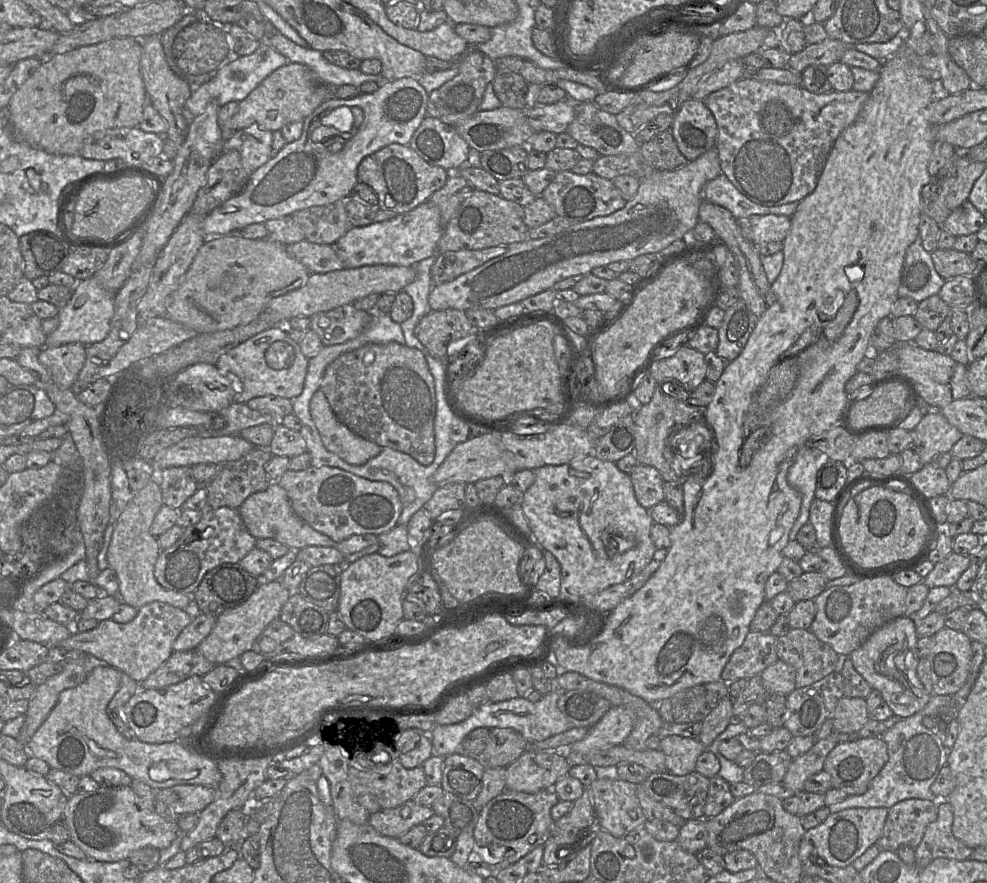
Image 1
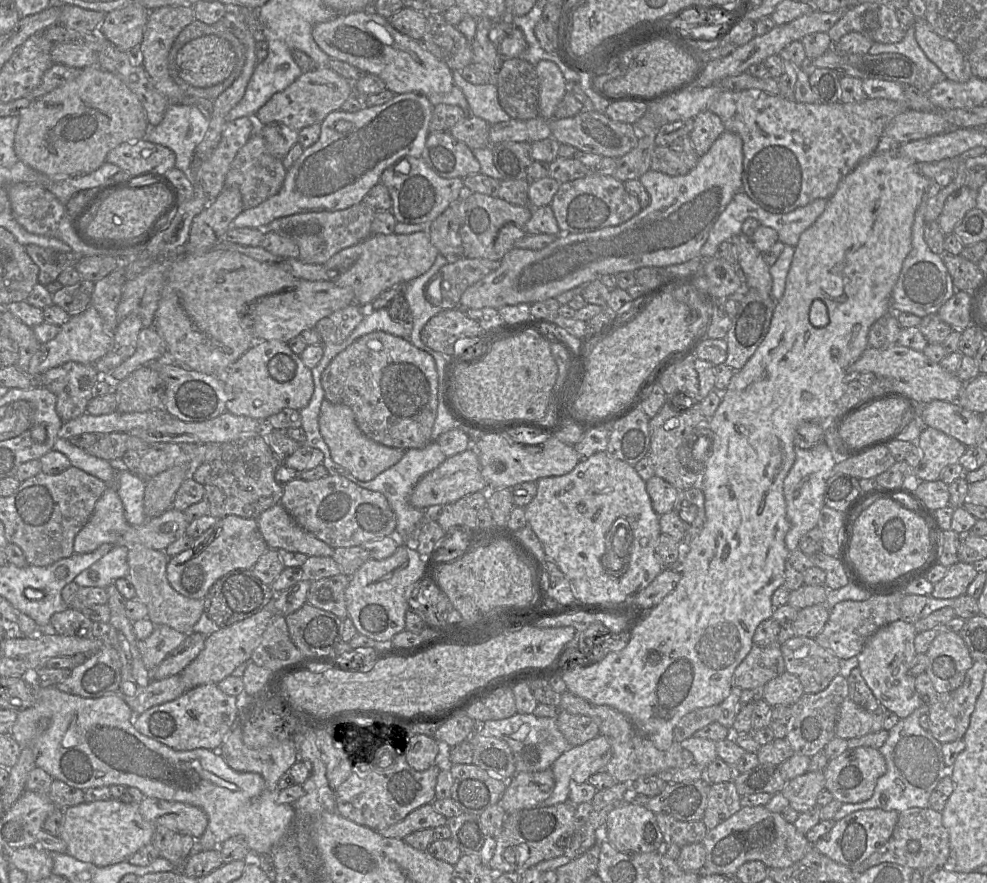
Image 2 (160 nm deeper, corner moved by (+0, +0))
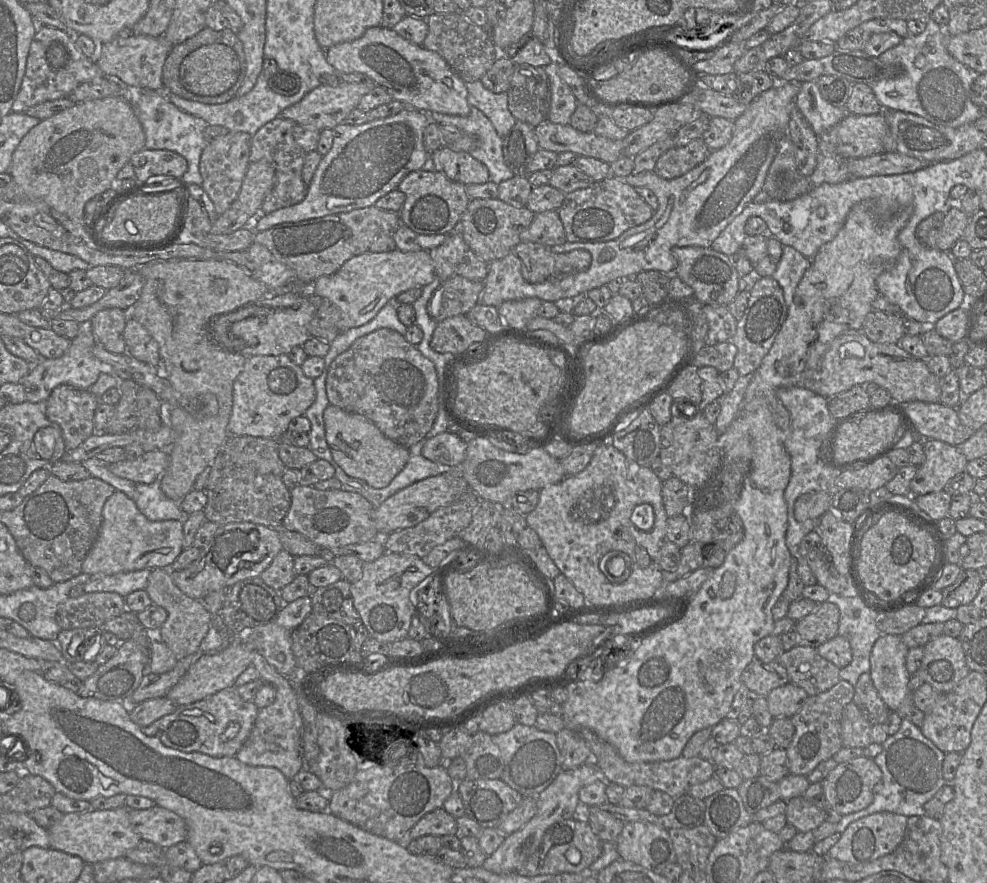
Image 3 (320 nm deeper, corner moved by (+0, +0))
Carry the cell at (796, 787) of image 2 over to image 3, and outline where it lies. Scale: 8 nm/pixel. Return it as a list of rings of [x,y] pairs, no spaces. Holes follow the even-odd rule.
[[[803,796],[786,802],[785,815],[787,823],[793,825],[798,832],[813,831],[826,821],[825,811],[806,801]]]

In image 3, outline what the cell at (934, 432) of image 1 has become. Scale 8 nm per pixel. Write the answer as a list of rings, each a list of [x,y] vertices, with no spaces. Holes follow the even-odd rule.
[[[924,439],[924,462],[910,482],[913,496],[944,490],[956,475],[966,471],[967,459],[956,446],[939,440]]]

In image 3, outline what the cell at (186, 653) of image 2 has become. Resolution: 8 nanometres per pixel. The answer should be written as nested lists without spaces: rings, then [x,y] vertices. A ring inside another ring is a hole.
[[[201,650],[197,653],[179,659],[175,667],[169,672],[162,674],[147,673],[143,676],[141,683],[131,695],[135,704],[143,701],[166,697],[167,692],[177,684],[184,676],[190,666],[203,654]]]

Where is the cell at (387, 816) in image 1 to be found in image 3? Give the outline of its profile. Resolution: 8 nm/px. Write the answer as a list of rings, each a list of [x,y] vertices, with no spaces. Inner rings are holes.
[[[438,808],[424,815],[397,843],[407,848],[410,842],[425,835],[445,836],[457,832],[456,819],[443,808]]]

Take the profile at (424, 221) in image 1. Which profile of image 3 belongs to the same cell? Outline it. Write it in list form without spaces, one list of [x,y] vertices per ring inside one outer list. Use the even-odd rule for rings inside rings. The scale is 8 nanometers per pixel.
[[[395,249],[390,252],[365,253],[347,260],[337,272],[319,277],[307,292],[302,293],[314,294],[337,306],[342,313],[342,331],[344,331],[368,323],[388,301],[395,301],[397,295],[411,288],[428,285],[433,281],[435,275],[434,263],[428,251],[423,249],[414,252]]]

